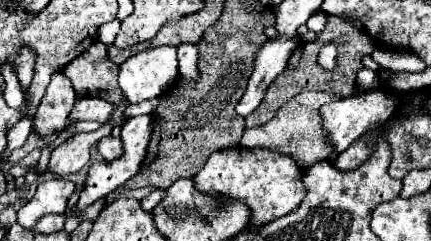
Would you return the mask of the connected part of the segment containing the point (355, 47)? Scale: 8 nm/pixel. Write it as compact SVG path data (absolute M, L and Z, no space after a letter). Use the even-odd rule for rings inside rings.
M329 17L325 29L317 35L317 39L313 43L301 43L293 55L289 57L289 63L285 67L285 71L271 83L271 87L267 89L261 105L255 109L255 113L245 117L245 129L253 129L257 125L263 125L267 121L273 119L275 111L287 103L291 97L303 93L303 91L331 91L331 93L339 93L339 95L351 95L355 91L355 79L359 69L363 69L361 59L367 53L375 51L375 43L369 39L369 35L353 25L349 25L347 21L339 19L339 17ZM327 43L335 43L337 45L337 65L333 71L325 71L319 63L317 63L317 55L321 51L323 45Z

